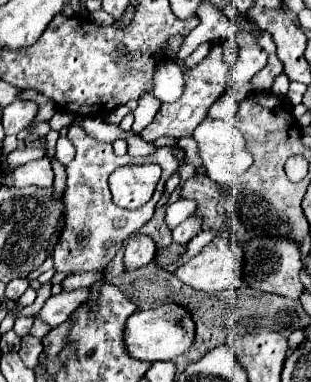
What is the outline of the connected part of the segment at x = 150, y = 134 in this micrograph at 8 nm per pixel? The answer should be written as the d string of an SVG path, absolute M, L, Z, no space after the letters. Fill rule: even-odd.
M228 39L228 41L218 41L210 53L192 69L186 71L184 75L184 93L180 95L178 101L174 103L162 103L162 107L158 109L154 121L140 133L140 137L144 141L156 141L158 137L164 137L164 135L170 135L170 137L188 137L192 135L194 129L203 121L206 117L210 105L218 99L220 93L224 93L226 89L226 81L228 81L228 75L232 71L232 63L238 61L238 45Z

